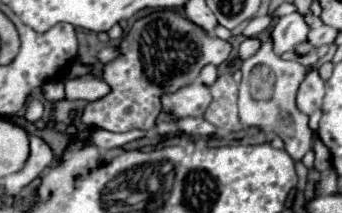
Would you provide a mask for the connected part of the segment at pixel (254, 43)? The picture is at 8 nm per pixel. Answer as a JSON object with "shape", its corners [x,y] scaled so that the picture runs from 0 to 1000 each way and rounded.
{"shape":[[[719,174],[719,183],[702,202],[702,221],[696,221],[696,277],[702,277],[702,286],[731,277],[754,230],[760,230],[760,183],[749,183],[749,174]]]}

